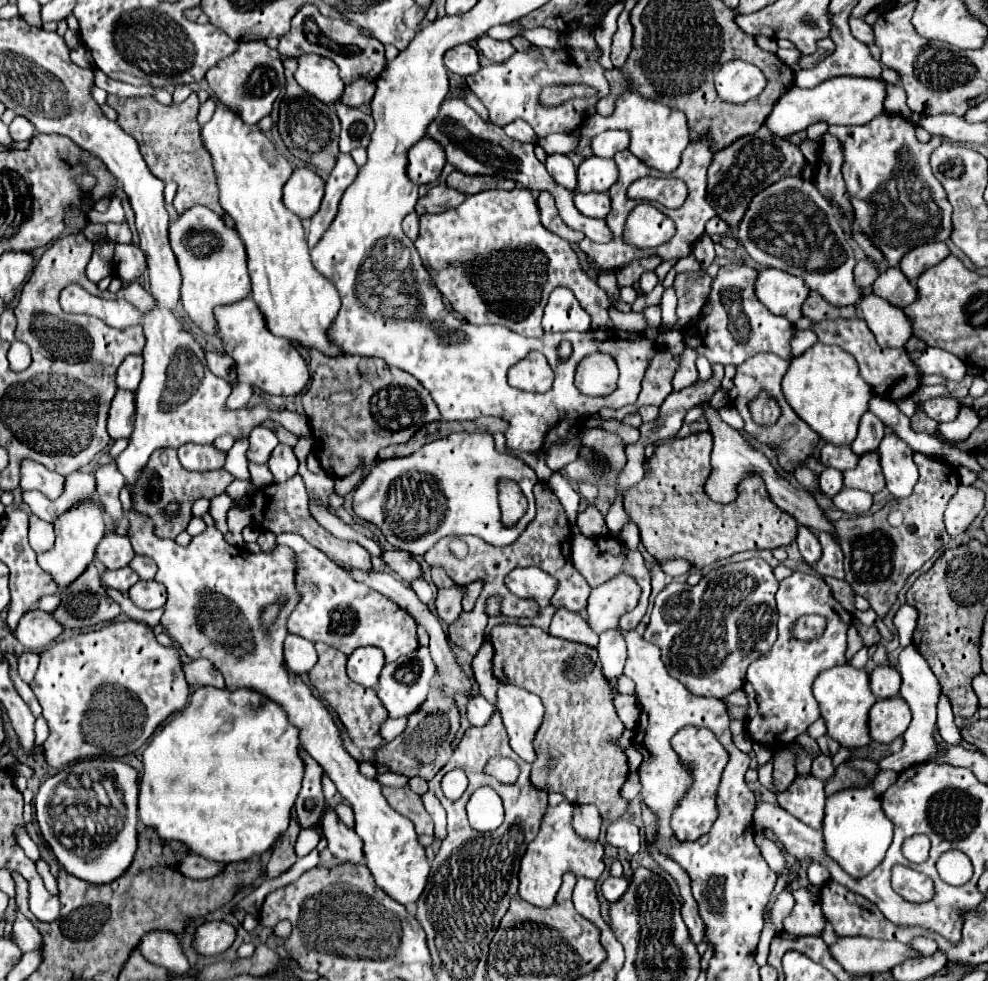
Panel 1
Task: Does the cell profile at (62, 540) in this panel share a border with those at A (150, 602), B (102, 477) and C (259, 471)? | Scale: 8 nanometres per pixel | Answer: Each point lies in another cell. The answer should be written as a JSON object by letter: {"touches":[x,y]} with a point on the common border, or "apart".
{"A":"apart","B":{"touches":[100,506]},"C":"apart"}

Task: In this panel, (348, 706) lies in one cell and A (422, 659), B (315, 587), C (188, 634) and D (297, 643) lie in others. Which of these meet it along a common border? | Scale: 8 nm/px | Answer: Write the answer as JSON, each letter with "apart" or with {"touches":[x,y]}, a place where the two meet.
{"A":{"touches":[381,702]},"B":{"touches":[332,646]},"C":{"touches":[321,699]},"D":{"touches":[317,657]}}

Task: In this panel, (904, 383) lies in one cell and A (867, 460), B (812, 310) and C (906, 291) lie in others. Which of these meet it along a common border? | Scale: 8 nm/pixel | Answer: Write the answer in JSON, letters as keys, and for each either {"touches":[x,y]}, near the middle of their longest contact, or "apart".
{"A":"apart","B":{"touches":[836,319]},"C":"apart"}

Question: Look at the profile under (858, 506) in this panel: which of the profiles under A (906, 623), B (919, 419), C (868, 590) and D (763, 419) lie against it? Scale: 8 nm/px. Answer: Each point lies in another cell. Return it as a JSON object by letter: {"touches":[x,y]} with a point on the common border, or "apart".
{"A":"apart","B":"apart","C":{"touches":[860,514]},"D":"apart"}

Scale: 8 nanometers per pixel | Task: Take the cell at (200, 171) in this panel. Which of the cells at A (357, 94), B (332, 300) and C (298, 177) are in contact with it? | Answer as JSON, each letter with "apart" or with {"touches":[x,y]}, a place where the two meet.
{"A":"apart","B":{"touches":[213,170]},"C":"apart"}

